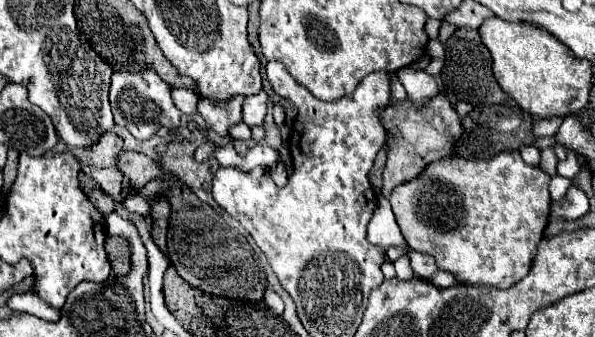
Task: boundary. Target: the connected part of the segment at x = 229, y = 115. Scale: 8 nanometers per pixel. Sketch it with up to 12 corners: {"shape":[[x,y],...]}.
{"shape":[[244,96],[200,98],[198,112],[216,134],[242,122]]}

